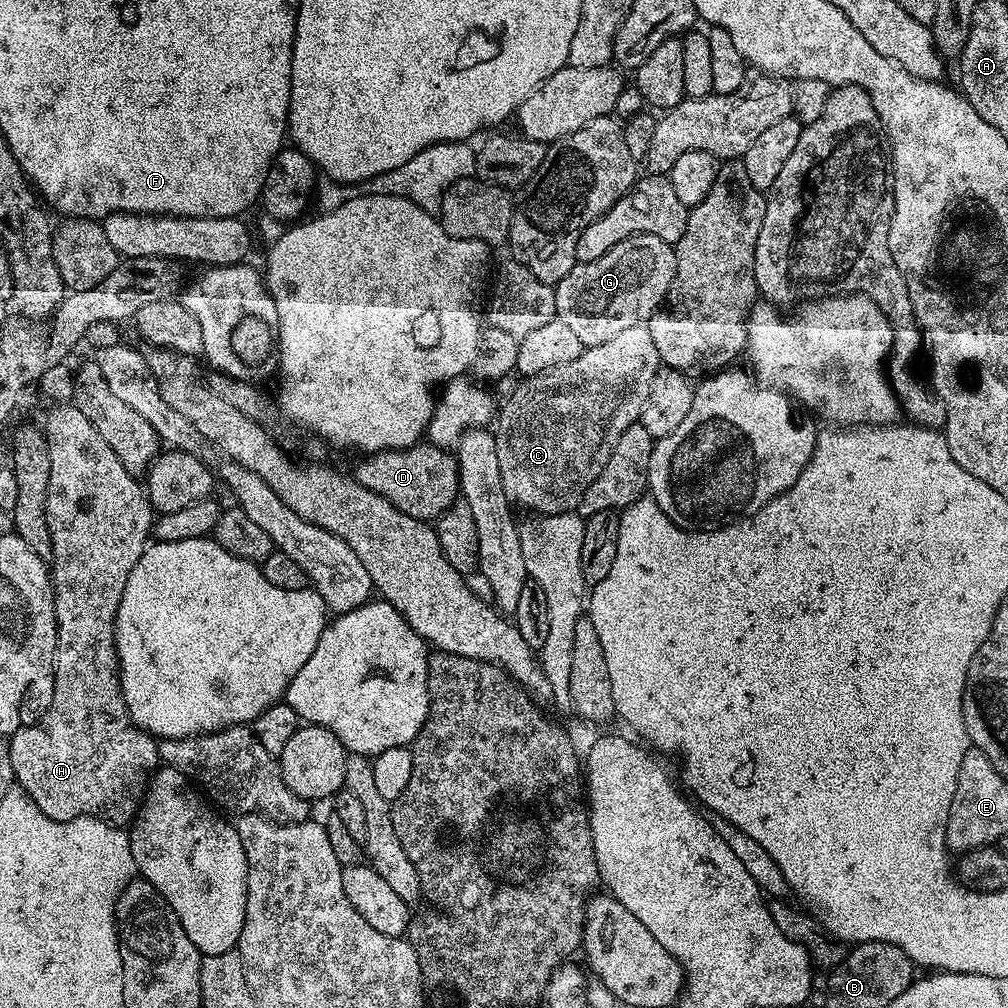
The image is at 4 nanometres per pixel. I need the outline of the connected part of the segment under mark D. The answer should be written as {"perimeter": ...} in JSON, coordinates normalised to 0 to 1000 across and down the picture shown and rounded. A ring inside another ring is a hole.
{"perimeter":[[[414,438],[407,444],[362,451],[353,460],[351,474],[363,486],[379,490],[383,498],[395,502],[399,510],[422,518],[432,518],[456,492],[456,464],[447,447],[427,438]]]}

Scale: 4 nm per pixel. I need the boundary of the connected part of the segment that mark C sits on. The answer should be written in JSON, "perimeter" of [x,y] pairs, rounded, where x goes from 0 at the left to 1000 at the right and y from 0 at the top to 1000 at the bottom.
{"perimeter":[[[634,321],[633,323],[625,323],[625,327],[617,327],[617,331],[597,339],[597,343],[580,345],[577,351],[573,351],[573,355],[569,355],[569,359],[562,359],[559,363],[550,363],[550,367],[542,367],[533,373],[517,376],[515,378],[517,381],[505,391],[504,398],[498,401],[495,406],[494,420],[490,425],[494,463],[498,465],[498,486],[502,486],[504,499],[513,505],[528,504],[524,506],[531,506],[541,512],[549,512],[559,508],[571,508],[581,490],[581,486],[585,482],[585,478],[589,478],[589,474],[593,474],[593,470],[597,470],[597,462],[601,462],[601,457],[604,456],[613,435],[617,435],[617,430],[626,421],[634,418],[637,407],[645,395],[645,383],[649,383],[649,371],[656,363],[655,352],[649,344],[649,335],[645,335],[643,322]]]}

